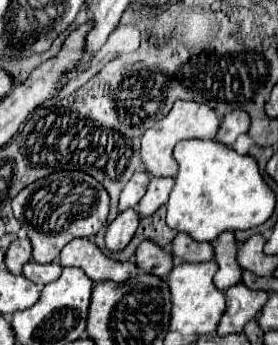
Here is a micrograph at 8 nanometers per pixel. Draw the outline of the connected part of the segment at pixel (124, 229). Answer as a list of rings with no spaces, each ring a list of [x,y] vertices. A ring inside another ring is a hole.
[[[127,209],[117,215],[117,219],[107,227],[105,233],[105,247],[109,251],[121,251],[133,239],[139,225],[139,215],[135,209]]]

